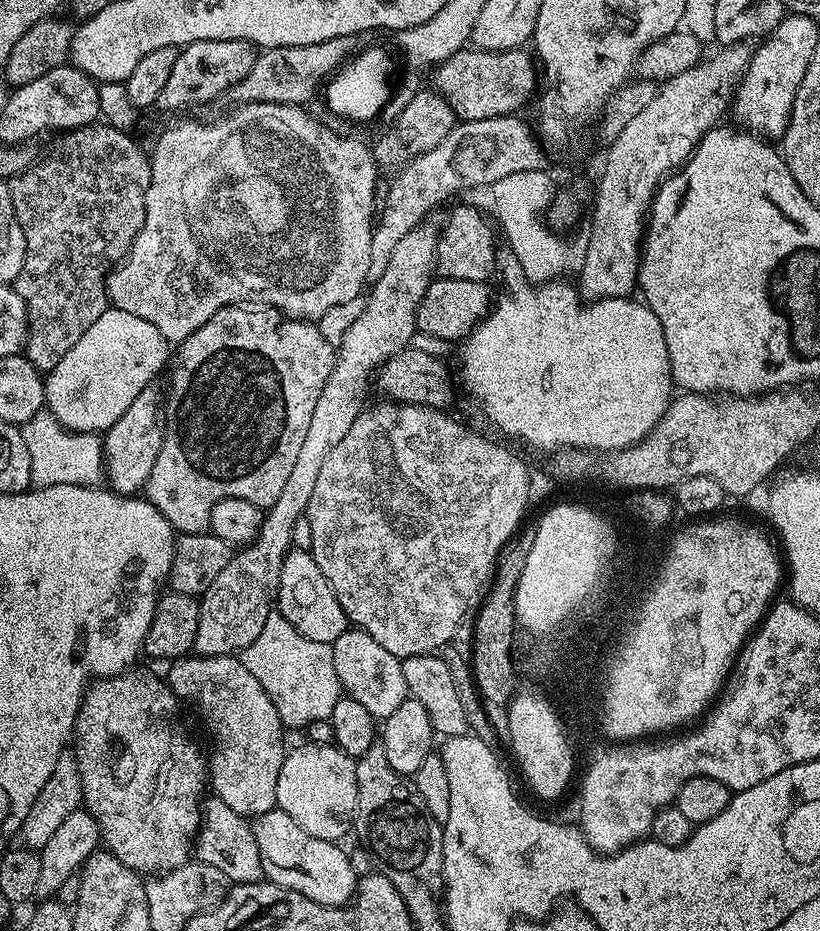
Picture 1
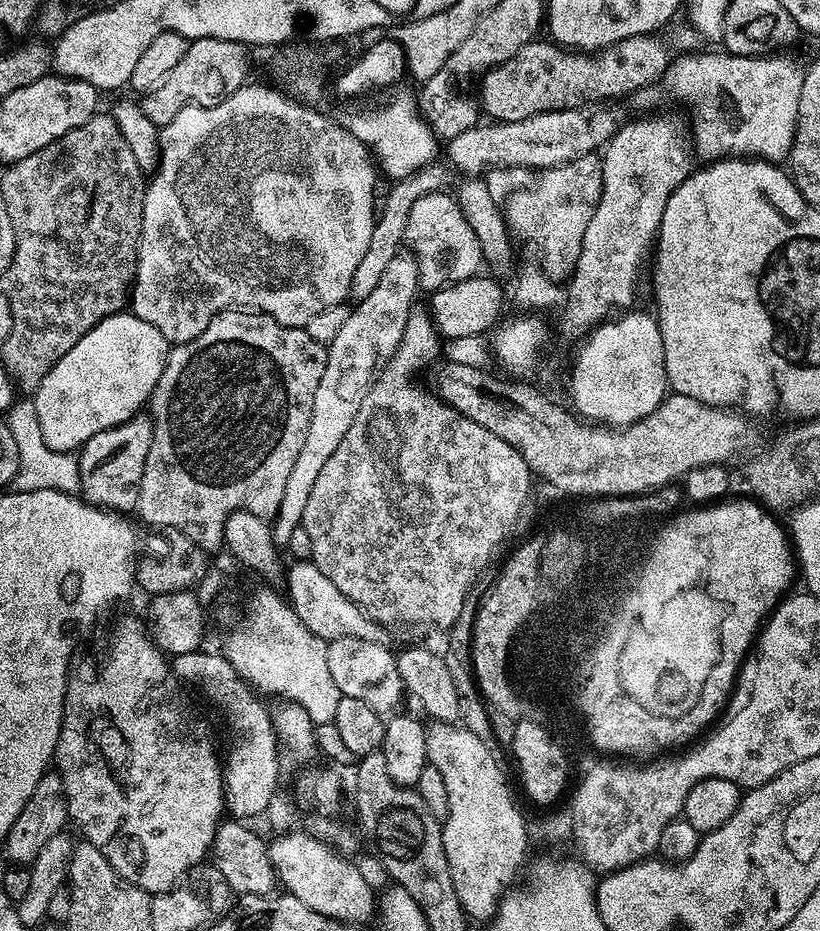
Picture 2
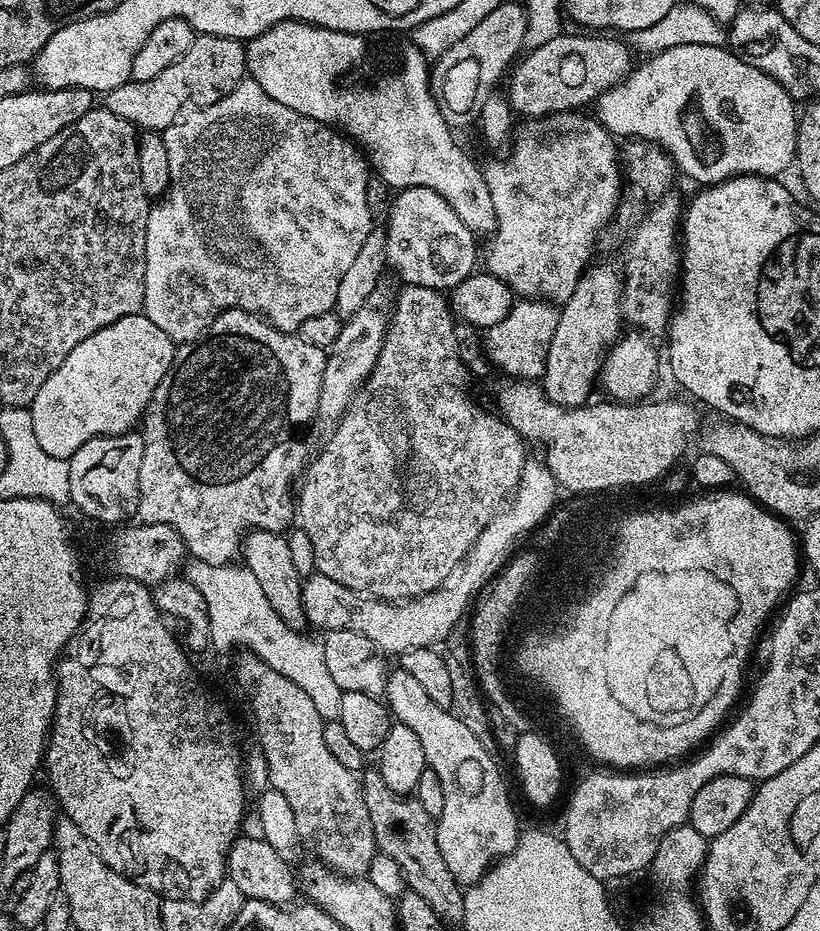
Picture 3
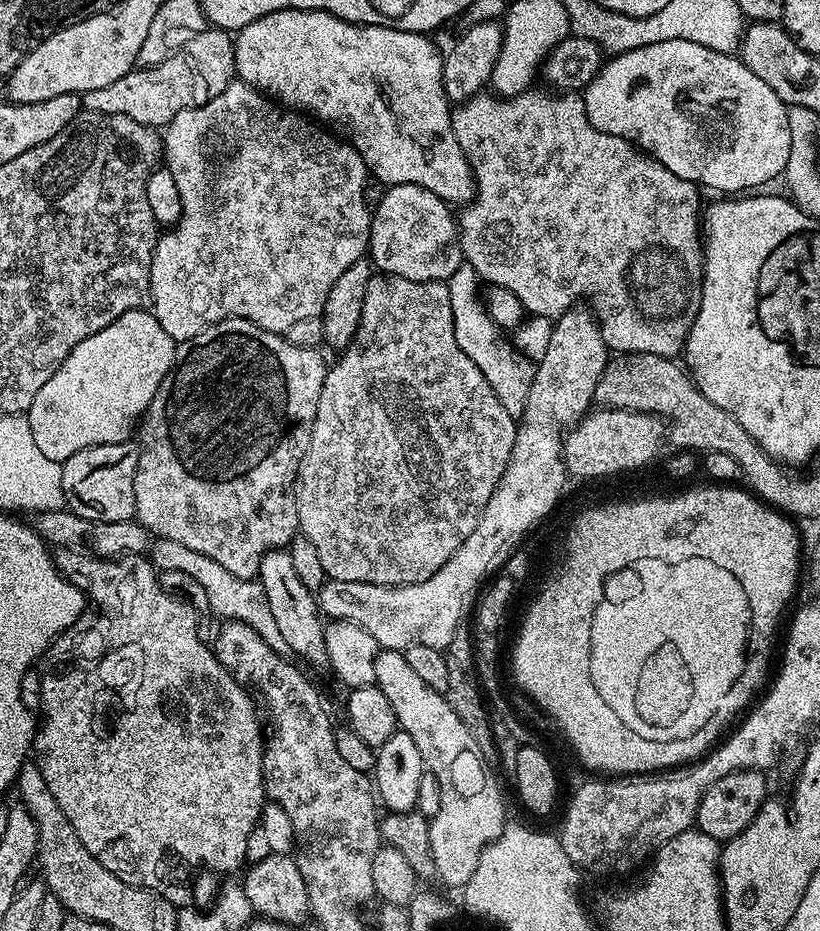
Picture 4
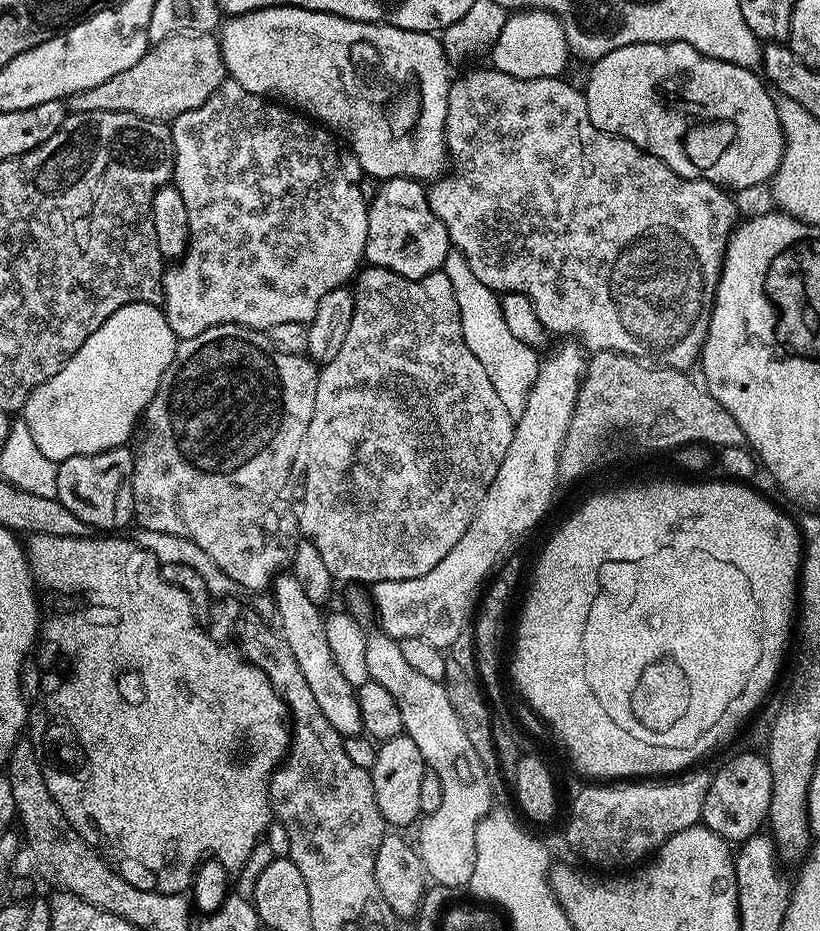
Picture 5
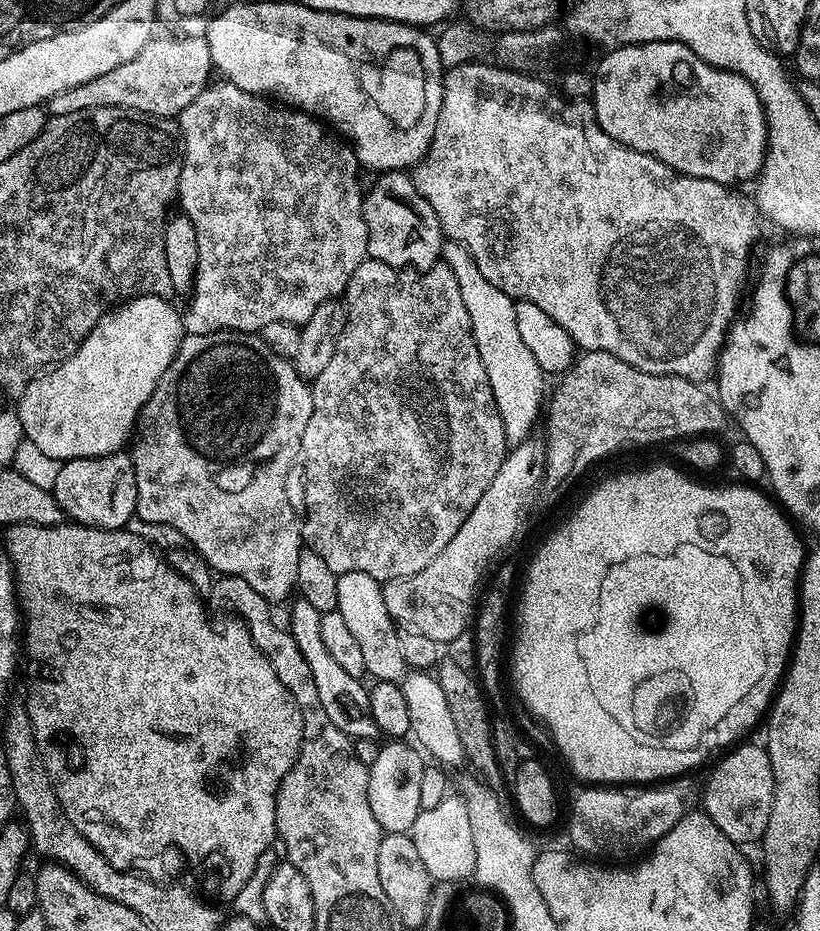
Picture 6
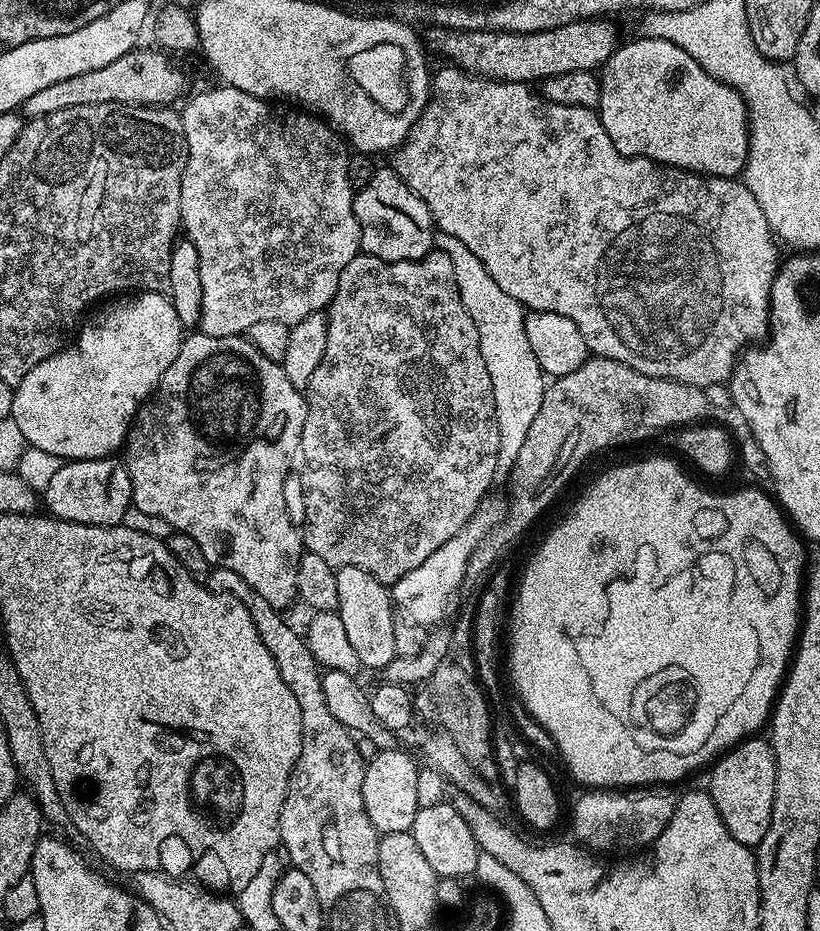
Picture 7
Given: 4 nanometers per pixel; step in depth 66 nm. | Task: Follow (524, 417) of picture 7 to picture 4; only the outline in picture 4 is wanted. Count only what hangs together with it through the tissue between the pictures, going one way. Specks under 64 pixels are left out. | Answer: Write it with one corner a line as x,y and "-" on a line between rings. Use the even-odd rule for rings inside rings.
461,262
446,283
450,290
450,310
454,310
454,338
458,338
462,354
466,354
466,358
470,358
470,362
482,370
482,378
490,382
494,394
498,394
498,402
506,406
506,414
518,418
524,412
526,398
534,382
536,364
524,356
494,322
494,318
490,318
482,299
482,281
467,262

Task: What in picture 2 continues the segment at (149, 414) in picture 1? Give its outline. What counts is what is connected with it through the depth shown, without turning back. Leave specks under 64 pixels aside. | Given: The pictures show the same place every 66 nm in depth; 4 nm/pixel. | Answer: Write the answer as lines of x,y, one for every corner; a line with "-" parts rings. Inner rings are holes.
137,414
87,440
78,452
80,492
83,499
89,504
97,504
99,508
107,508
110,512
131,513
138,502
142,470
146,470
146,456
150,454
150,442
153,438
151,415

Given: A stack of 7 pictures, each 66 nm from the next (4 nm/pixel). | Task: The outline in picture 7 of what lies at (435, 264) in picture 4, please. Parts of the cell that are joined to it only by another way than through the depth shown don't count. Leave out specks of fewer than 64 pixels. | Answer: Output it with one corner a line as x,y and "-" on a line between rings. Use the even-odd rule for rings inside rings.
391,166
377,167
368,185
355,189
352,209
360,227
360,247
367,255
386,262
402,262
421,260
433,251
434,225
430,210

